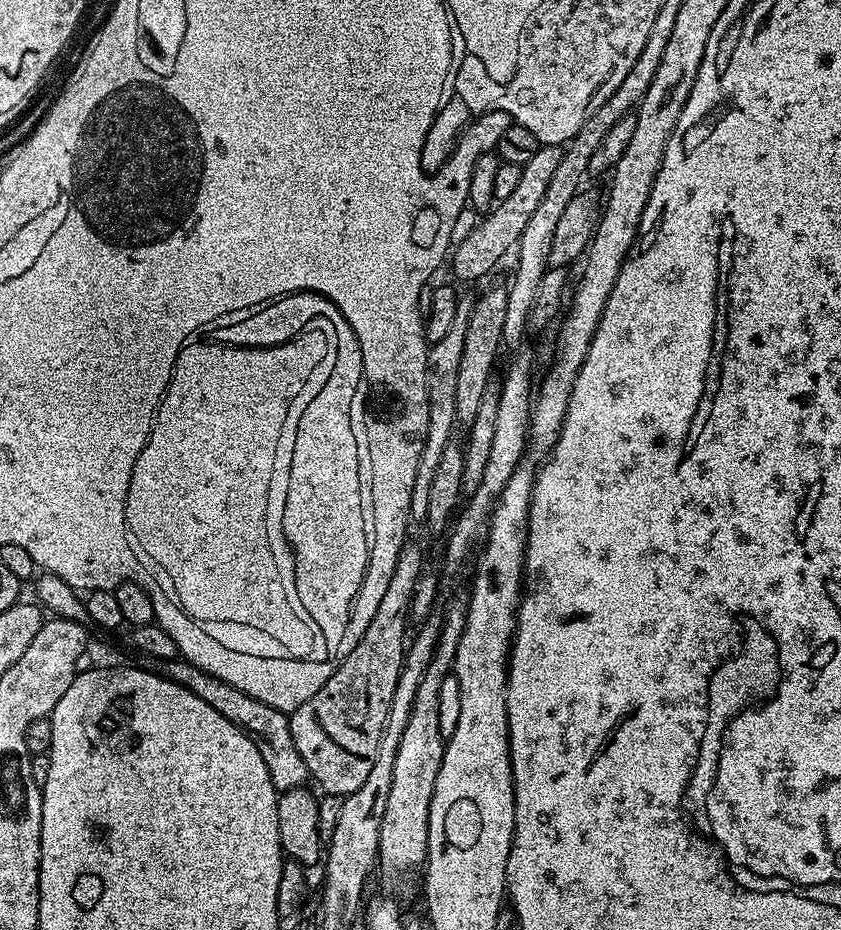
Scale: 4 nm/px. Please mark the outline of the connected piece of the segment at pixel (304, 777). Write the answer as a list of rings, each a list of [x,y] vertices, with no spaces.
[[[177,658],[167,661],[162,668],[163,675],[182,685],[186,690],[198,694],[202,702],[210,702],[222,718],[234,722],[258,746],[258,754],[262,754],[262,762],[266,762],[266,770],[270,770],[270,782],[274,782],[277,793],[283,794],[295,788],[305,787],[309,783],[308,767],[302,762],[302,754],[298,754],[298,746],[294,746],[294,734],[290,734],[290,719],[285,713],[274,710],[274,706],[266,706],[266,702],[258,702],[258,698],[250,698],[250,694],[242,694],[242,690],[234,690],[226,682],[198,670],[190,661]]]

